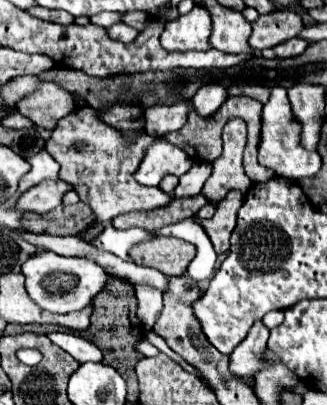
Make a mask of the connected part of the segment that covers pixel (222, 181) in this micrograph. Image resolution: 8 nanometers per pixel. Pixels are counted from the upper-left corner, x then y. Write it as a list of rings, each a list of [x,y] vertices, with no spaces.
[[[232,118],[222,131],[222,156],[212,162],[212,174],[202,188],[202,196],[218,204],[230,190],[246,192],[252,184],[242,170],[242,150],[246,144],[246,126],[242,118]]]

